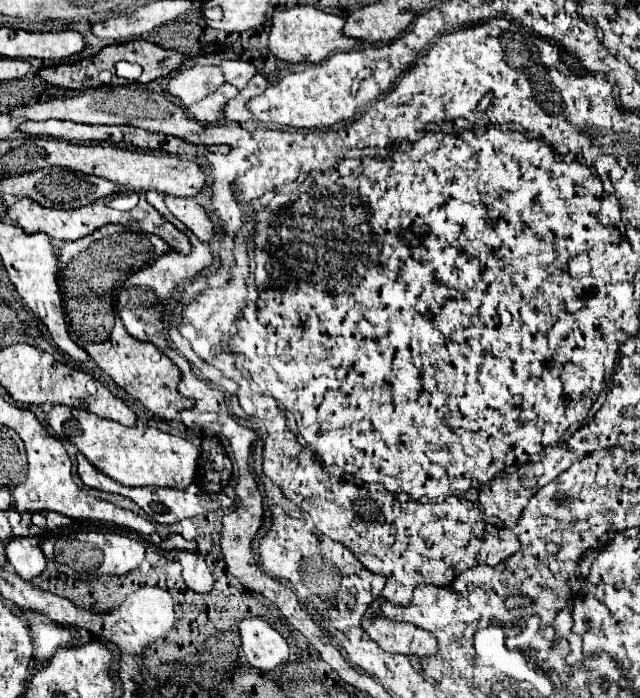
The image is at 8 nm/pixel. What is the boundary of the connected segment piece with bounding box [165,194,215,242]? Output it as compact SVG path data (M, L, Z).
M167 194L165 204L201 242L211 242L215 238L215 226L197 198L177 198Z

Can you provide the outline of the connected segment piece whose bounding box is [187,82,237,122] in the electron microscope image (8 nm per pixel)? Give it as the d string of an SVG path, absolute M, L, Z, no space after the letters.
M225 82L213 94L191 104L187 110L199 122L219 122L219 120L223 120L221 118L221 106L225 106L225 102L229 102L229 98L235 98L235 96L237 96L237 88Z

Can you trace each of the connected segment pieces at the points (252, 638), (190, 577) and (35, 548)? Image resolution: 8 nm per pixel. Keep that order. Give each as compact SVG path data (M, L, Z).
M263 618L243 620L239 624L239 632L241 632L241 640L243 640L241 648L243 648L243 652L245 652L245 656L247 656L251 666L255 666L259 670L265 670L265 672L271 672L279 664L287 662L287 658L289 658L289 644L287 644L287 640L277 630L273 630Z
M175 550L175 552L171 552L171 558L183 566L183 578L191 590L195 590L195 592L211 592L213 590L213 576L201 554Z
M13 538L5 544L9 564L23 580L33 580L43 574L47 560L41 550L41 538Z

